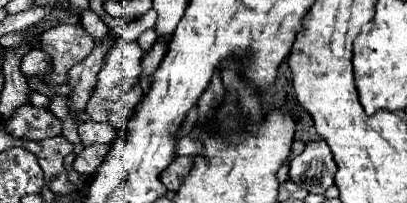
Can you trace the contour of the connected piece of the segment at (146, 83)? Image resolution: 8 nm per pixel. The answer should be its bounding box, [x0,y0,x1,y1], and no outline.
[142,39,166,89]

